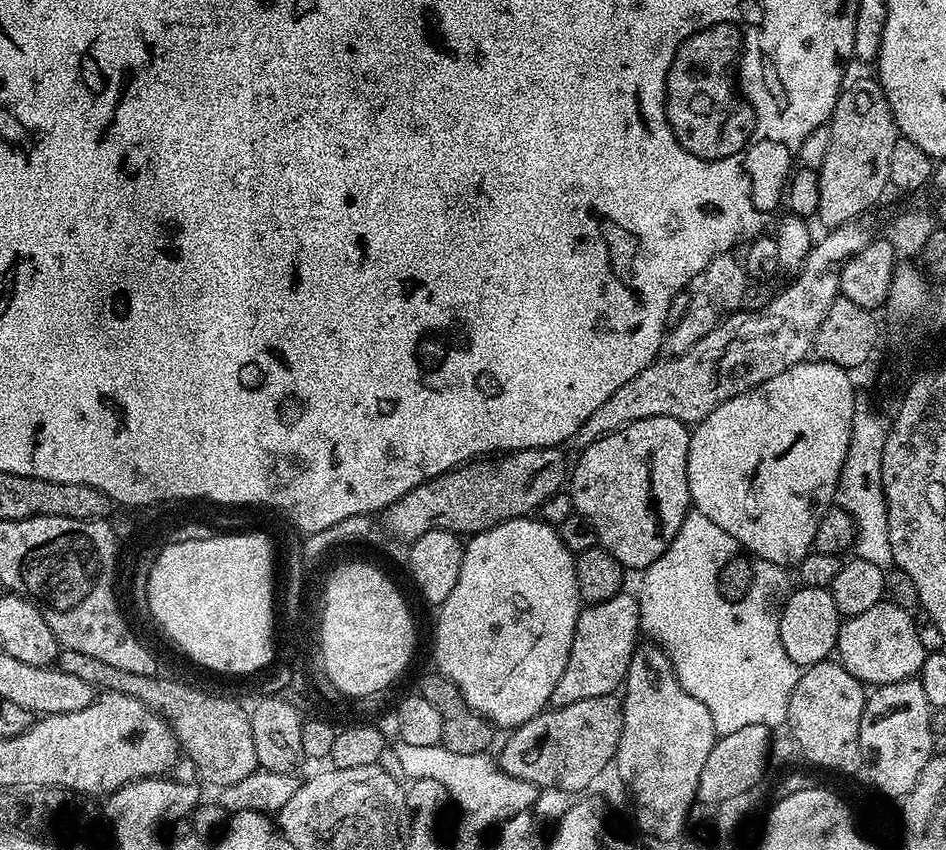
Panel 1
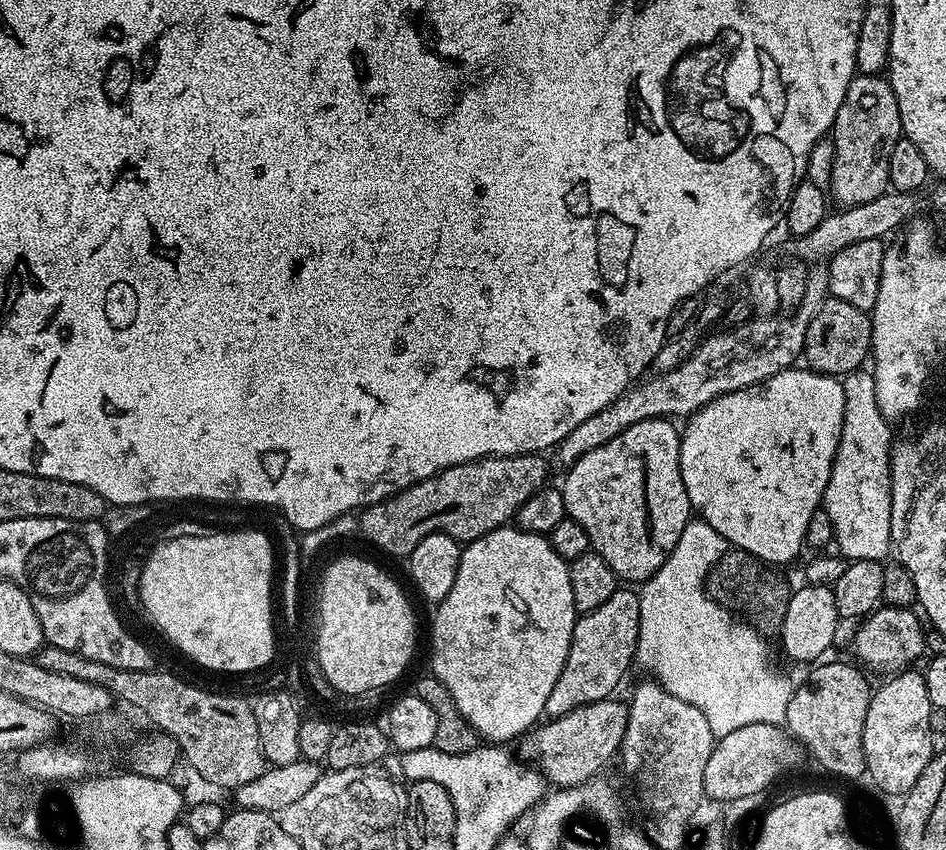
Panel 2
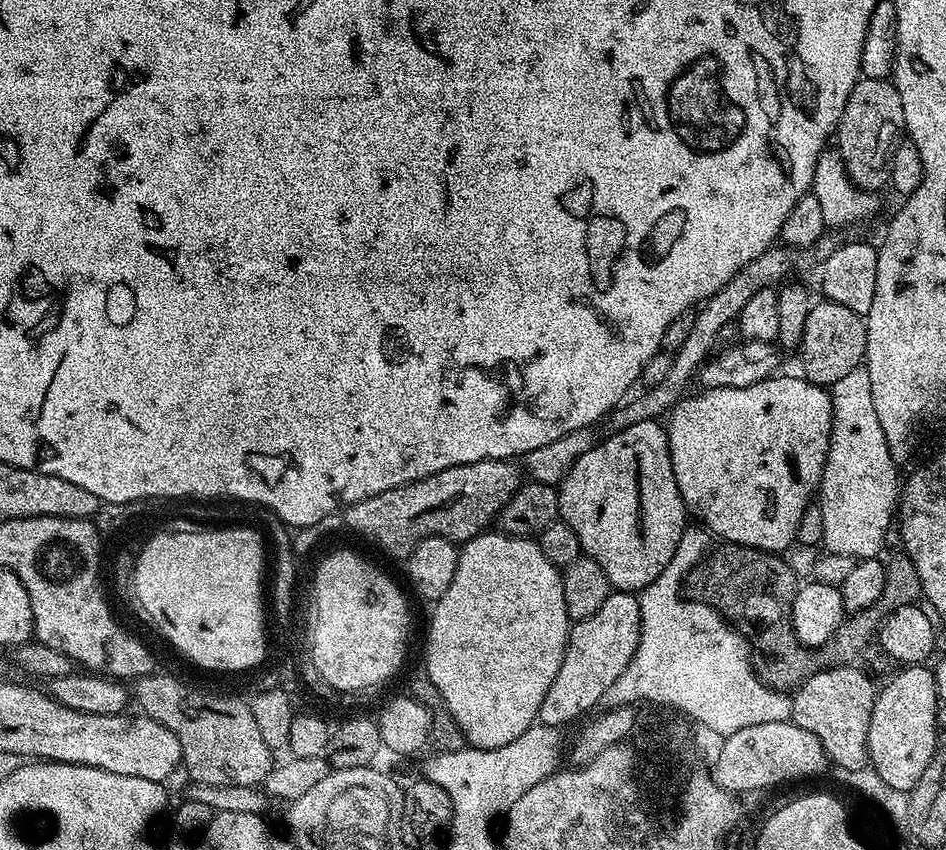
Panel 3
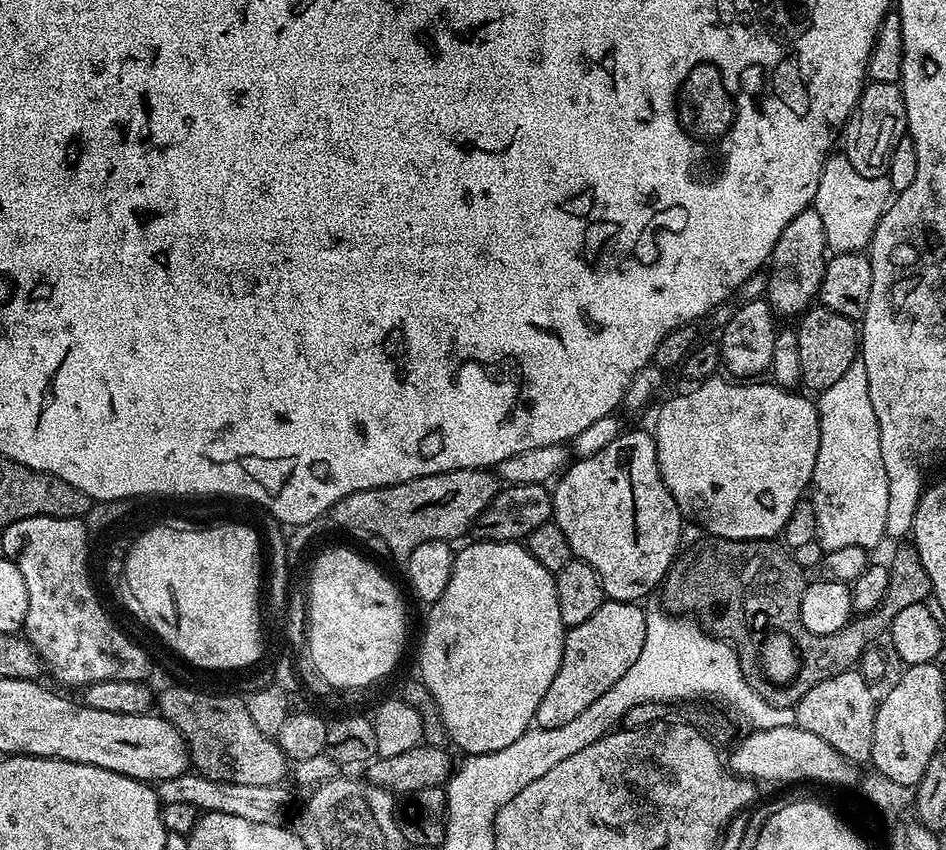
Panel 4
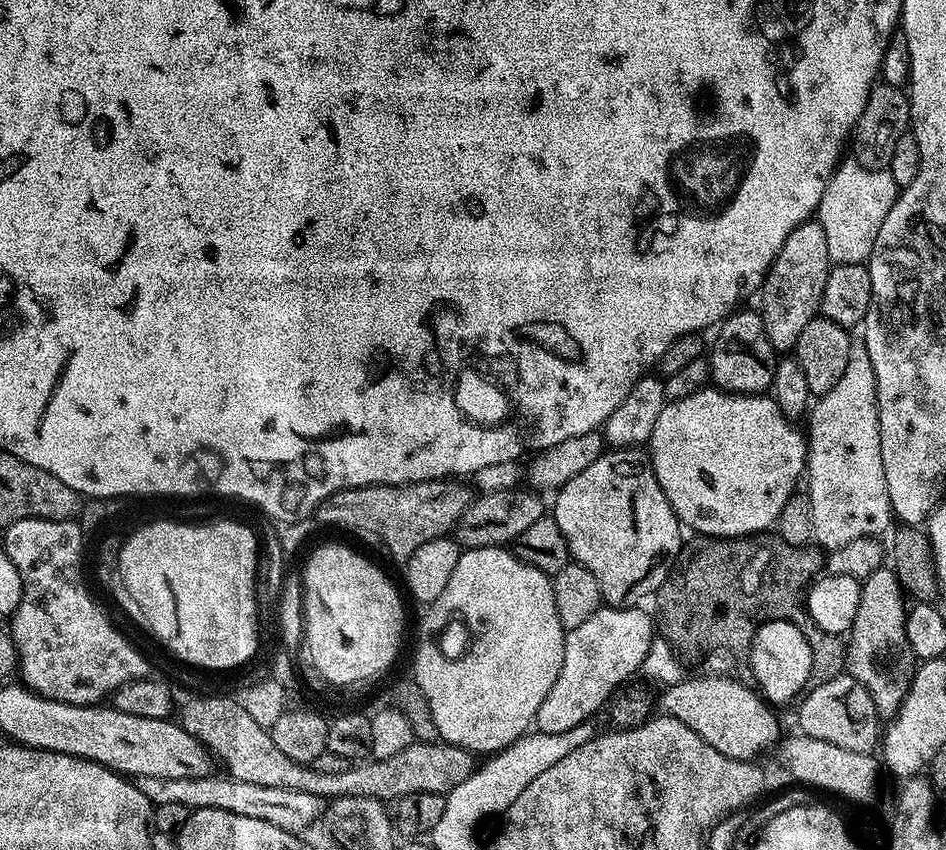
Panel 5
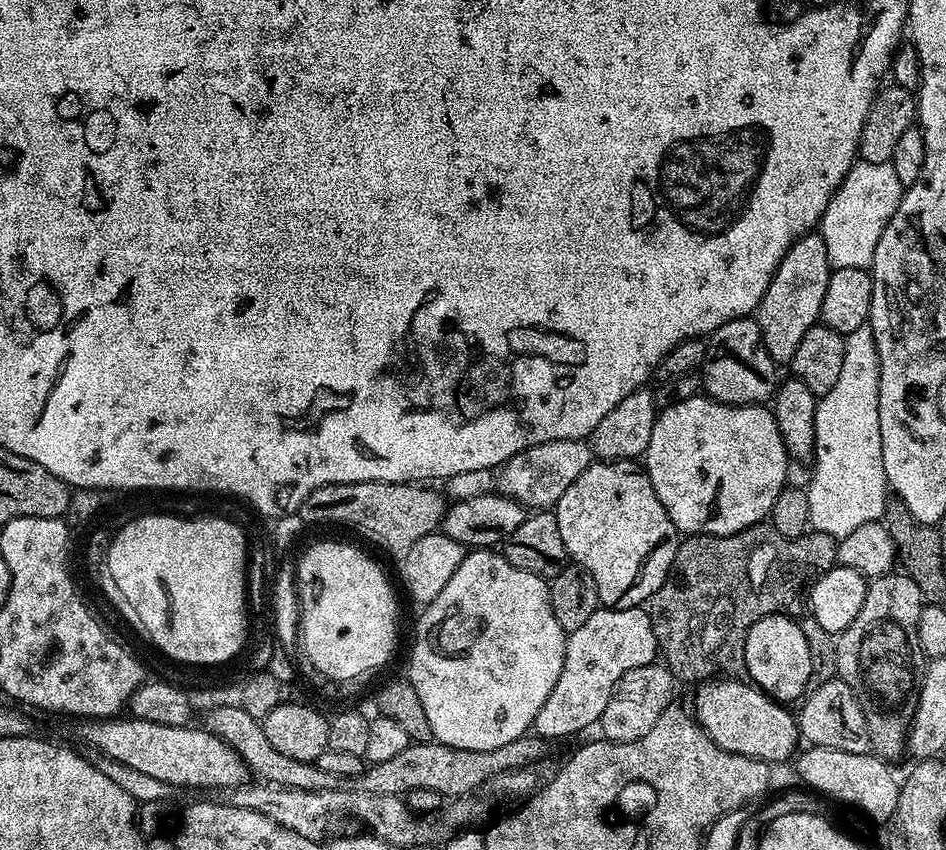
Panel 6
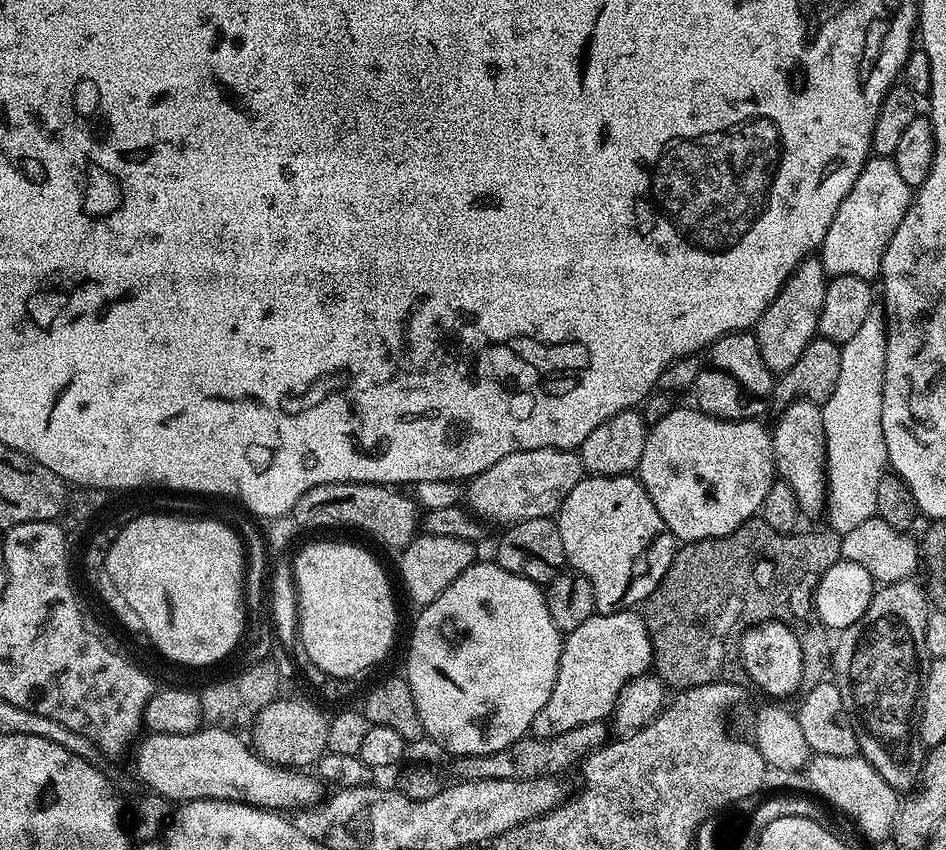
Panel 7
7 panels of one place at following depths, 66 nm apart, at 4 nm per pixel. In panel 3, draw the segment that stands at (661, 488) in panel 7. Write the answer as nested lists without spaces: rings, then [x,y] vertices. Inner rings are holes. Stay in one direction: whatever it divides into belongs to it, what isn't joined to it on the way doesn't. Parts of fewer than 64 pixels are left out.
[[[769,375],[767,380],[756,380],[754,386],[730,386],[729,388],[704,388],[697,396],[689,395],[672,409],[666,420],[668,429],[668,449],[674,466],[674,478],[678,482],[678,490],[684,499],[685,509],[697,516],[699,523],[713,537],[721,536],[721,541],[729,544],[741,544],[747,548],[757,548],[763,552],[777,554],[787,553],[788,547],[796,544],[798,522],[802,522],[802,514],[813,503],[817,495],[822,470],[826,466],[826,458],[830,450],[830,434],[832,433],[832,393],[827,387],[811,384],[803,375],[776,376]]]

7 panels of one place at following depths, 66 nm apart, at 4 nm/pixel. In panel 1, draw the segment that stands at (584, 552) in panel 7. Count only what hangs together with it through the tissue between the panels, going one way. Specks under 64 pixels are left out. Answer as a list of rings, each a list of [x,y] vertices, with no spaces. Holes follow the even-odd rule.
[[[665,416],[636,420],[603,436],[579,453],[570,472],[572,507],[592,523],[599,547],[607,550],[626,570],[650,567],[670,546],[690,511],[688,494],[689,425]]]

